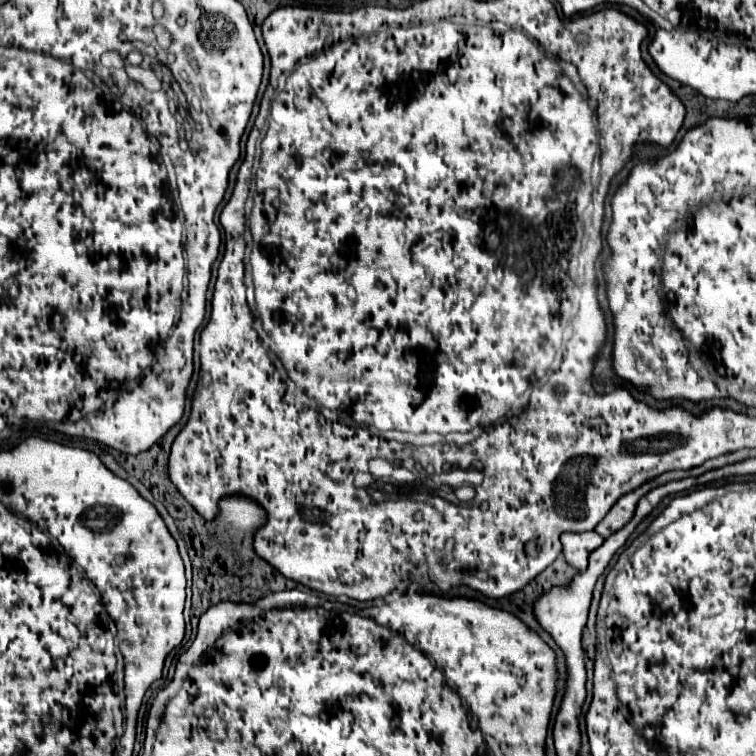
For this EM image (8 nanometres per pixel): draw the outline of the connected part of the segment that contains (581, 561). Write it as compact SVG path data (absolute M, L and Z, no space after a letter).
M595 531L587 533L563 533L563 557L571 567L583 571L587 567L587 557L593 549L597 549L603 543L603 537L599 537Z

